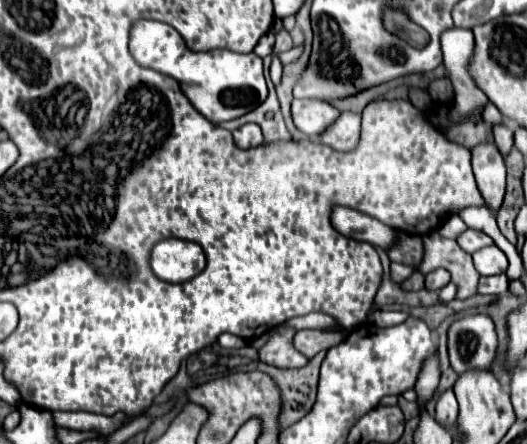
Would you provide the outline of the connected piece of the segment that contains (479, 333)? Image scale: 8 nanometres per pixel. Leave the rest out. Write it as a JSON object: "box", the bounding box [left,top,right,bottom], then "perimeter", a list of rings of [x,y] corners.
{"box":[448,314,496,374],"perimeter":[[[470,314],[458,318],[448,328],[448,354],[456,374],[470,368],[490,368],[496,356],[496,332],[488,314]]]}

